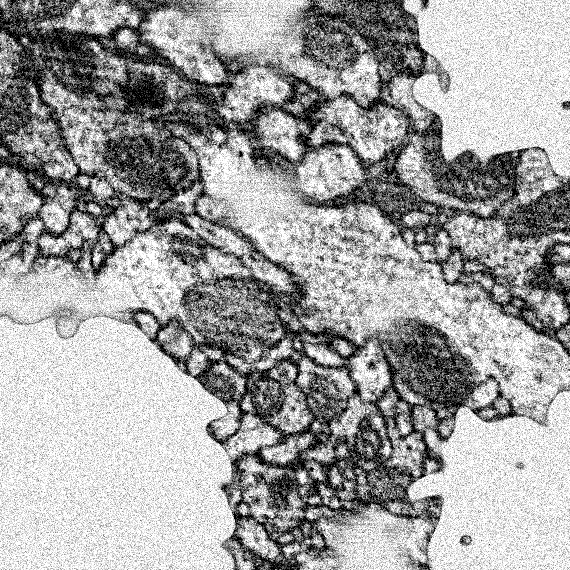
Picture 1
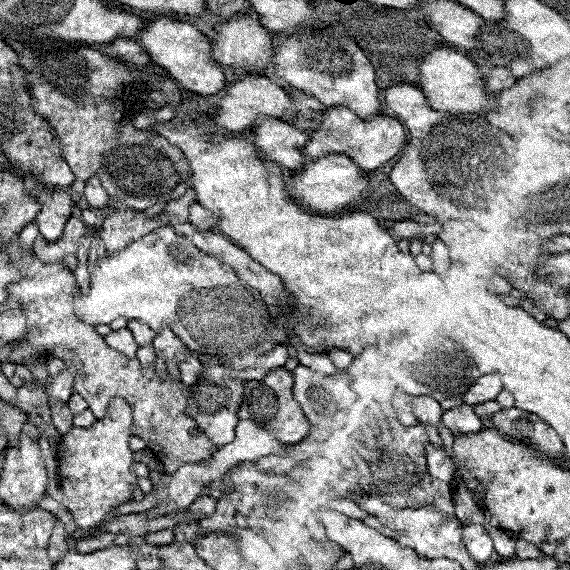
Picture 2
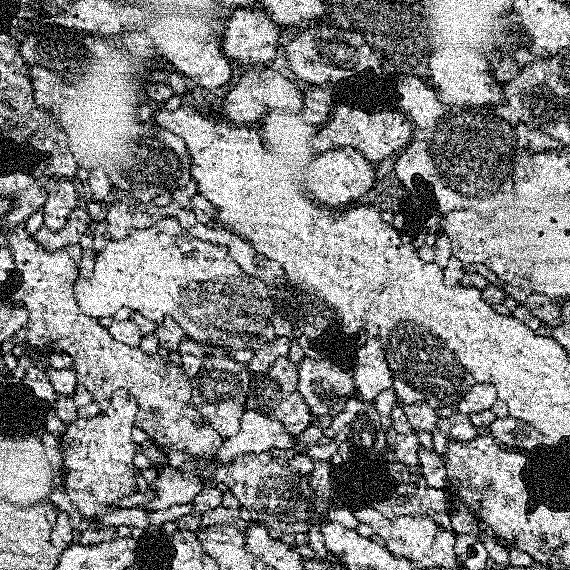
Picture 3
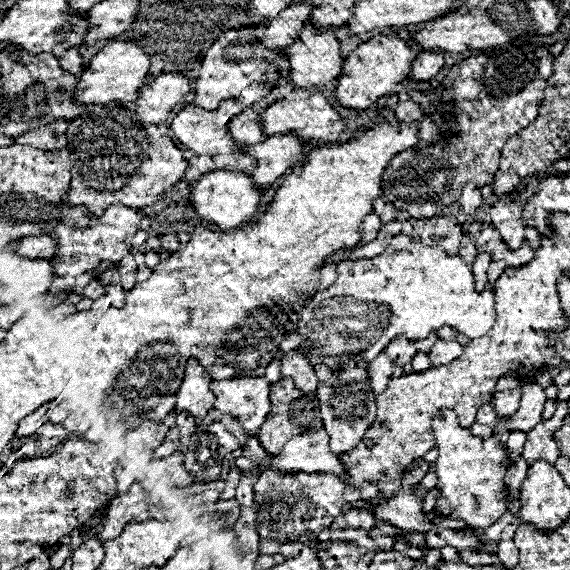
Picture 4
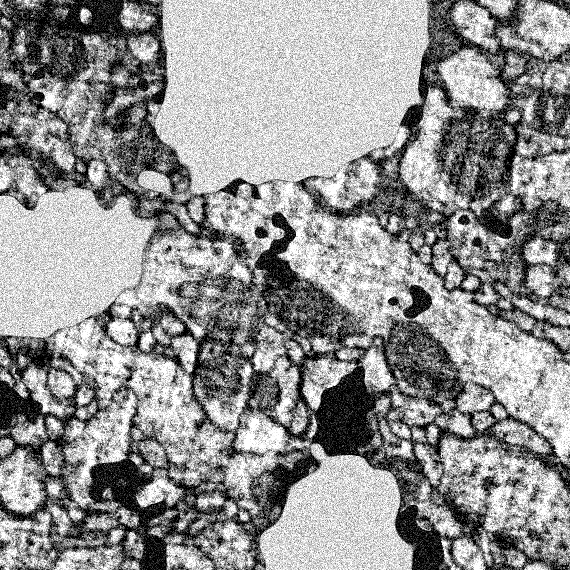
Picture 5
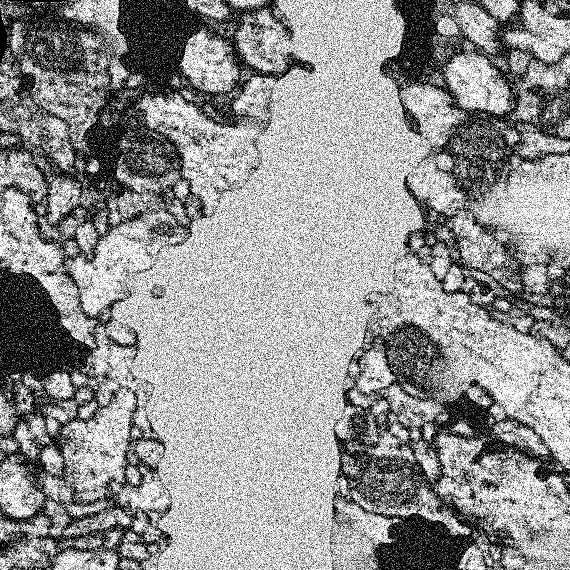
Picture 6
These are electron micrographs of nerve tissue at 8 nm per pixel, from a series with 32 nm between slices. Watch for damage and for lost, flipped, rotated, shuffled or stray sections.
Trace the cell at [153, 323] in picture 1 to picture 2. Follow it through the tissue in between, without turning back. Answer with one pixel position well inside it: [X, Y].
[142, 334]

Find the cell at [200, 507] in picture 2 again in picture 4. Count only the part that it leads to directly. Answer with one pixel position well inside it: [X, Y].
[355, 518]

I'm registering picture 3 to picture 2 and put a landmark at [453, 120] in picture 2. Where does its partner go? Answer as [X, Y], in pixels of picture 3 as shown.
[457, 112]

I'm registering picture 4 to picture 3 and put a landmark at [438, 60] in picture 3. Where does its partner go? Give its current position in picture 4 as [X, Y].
[144, 55]

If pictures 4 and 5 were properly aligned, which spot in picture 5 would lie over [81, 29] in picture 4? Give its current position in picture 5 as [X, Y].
[501, 34]

